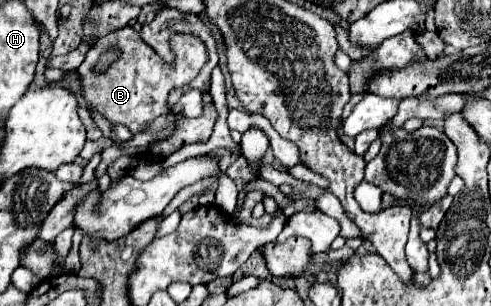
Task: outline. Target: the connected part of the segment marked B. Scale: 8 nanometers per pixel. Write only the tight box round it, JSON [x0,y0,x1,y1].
[77,25,207,135]

